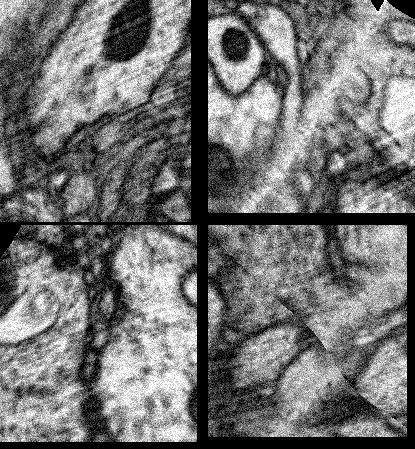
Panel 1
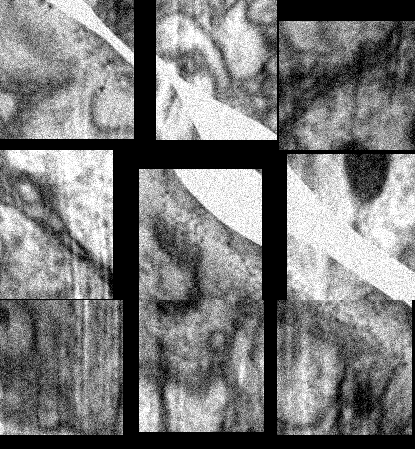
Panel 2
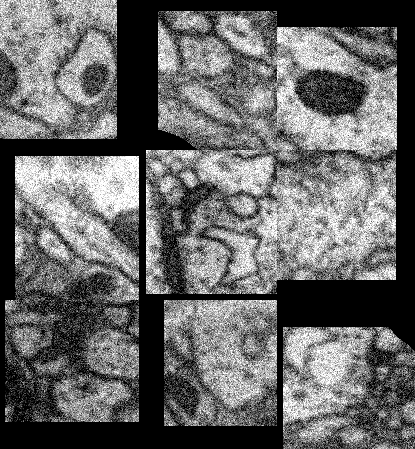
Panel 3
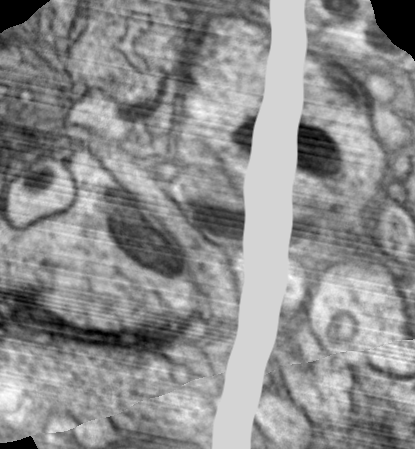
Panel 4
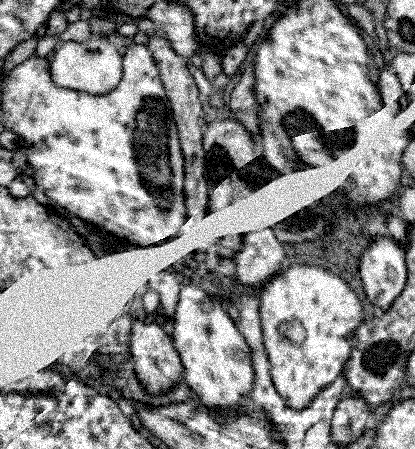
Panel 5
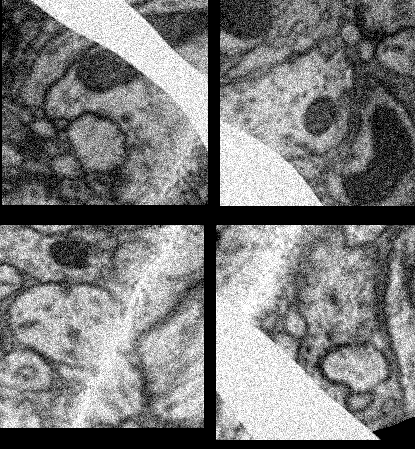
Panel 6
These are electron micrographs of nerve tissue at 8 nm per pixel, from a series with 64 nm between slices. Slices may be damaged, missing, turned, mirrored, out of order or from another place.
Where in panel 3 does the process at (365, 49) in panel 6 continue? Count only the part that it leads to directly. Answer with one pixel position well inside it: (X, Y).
(265, 72)

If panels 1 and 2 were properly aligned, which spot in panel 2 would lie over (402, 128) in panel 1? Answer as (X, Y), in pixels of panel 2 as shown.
(318, 38)

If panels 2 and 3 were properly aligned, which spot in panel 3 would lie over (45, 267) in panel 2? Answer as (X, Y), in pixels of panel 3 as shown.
(388, 210)

